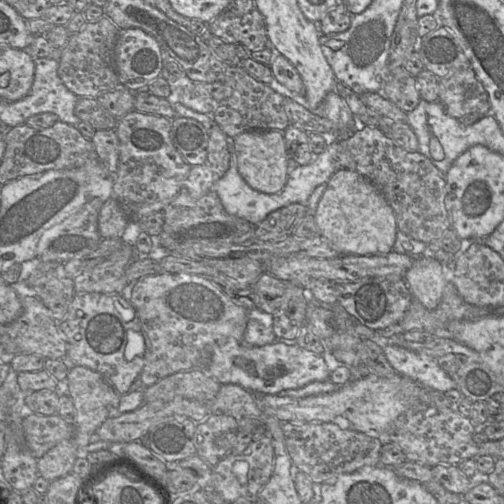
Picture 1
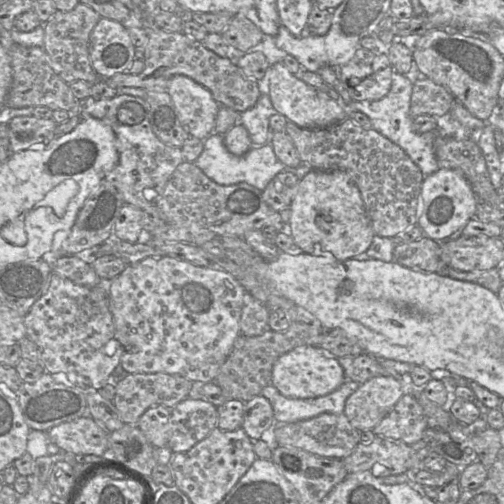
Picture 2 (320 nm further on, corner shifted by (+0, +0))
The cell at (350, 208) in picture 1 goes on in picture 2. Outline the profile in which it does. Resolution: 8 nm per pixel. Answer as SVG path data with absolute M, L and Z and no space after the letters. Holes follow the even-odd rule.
M313 169L297 185L290 204L291 217L285 228L303 252L312 255L333 254L338 260L347 260L364 253L375 236L365 205L355 180L345 171Z

